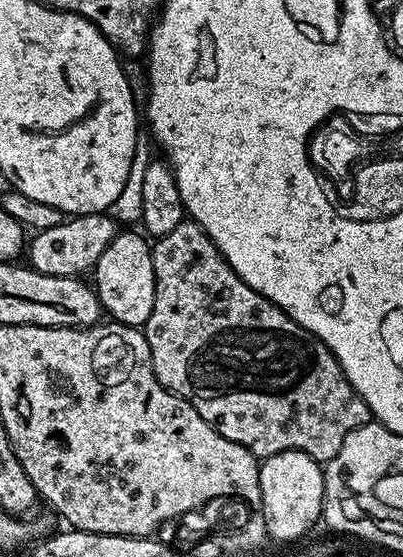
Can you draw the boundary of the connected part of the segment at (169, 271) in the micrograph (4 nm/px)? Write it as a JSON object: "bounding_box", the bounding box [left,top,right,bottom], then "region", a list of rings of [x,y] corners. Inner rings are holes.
{"bounding_box":[142,219,373,463],"region":[[[185,219],[181,223],[177,223],[175,230],[169,231],[169,235],[158,238],[151,245],[151,258],[155,276],[155,298],[153,299],[153,311],[149,315],[146,325],[142,326],[142,331],[147,336],[149,343],[153,371],[169,392],[185,398],[195,408],[197,415],[201,415],[201,419],[205,419],[205,423],[209,423],[217,432],[225,435],[225,439],[233,439],[233,443],[241,443],[241,447],[245,447],[254,457],[260,459],[272,457],[281,451],[296,449],[309,455],[315,461],[326,463],[335,458],[337,451],[341,451],[343,440],[345,435],[349,435],[349,431],[357,431],[357,427],[372,424],[373,418],[365,399],[361,399],[361,395],[357,395],[357,391],[349,383],[345,371],[341,371],[341,363],[337,363],[337,359],[331,354],[329,347],[325,347],[325,343],[321,343],[321,339],[317,339],[312,333],[302,329],[296,321],[289,319],[289,315],[285,315],[285,311],[281,311],[281,307],[277,307],[269,299],[265,299],[265,295],[253,291],[253,287],[249,287],[249,283],[241,280],[237,271],[233,271],[233,267],[229,267],[229,263],[223,258],[221,251],[217,251],[213,239],[209,239],[209,235],[196,221]]]}

